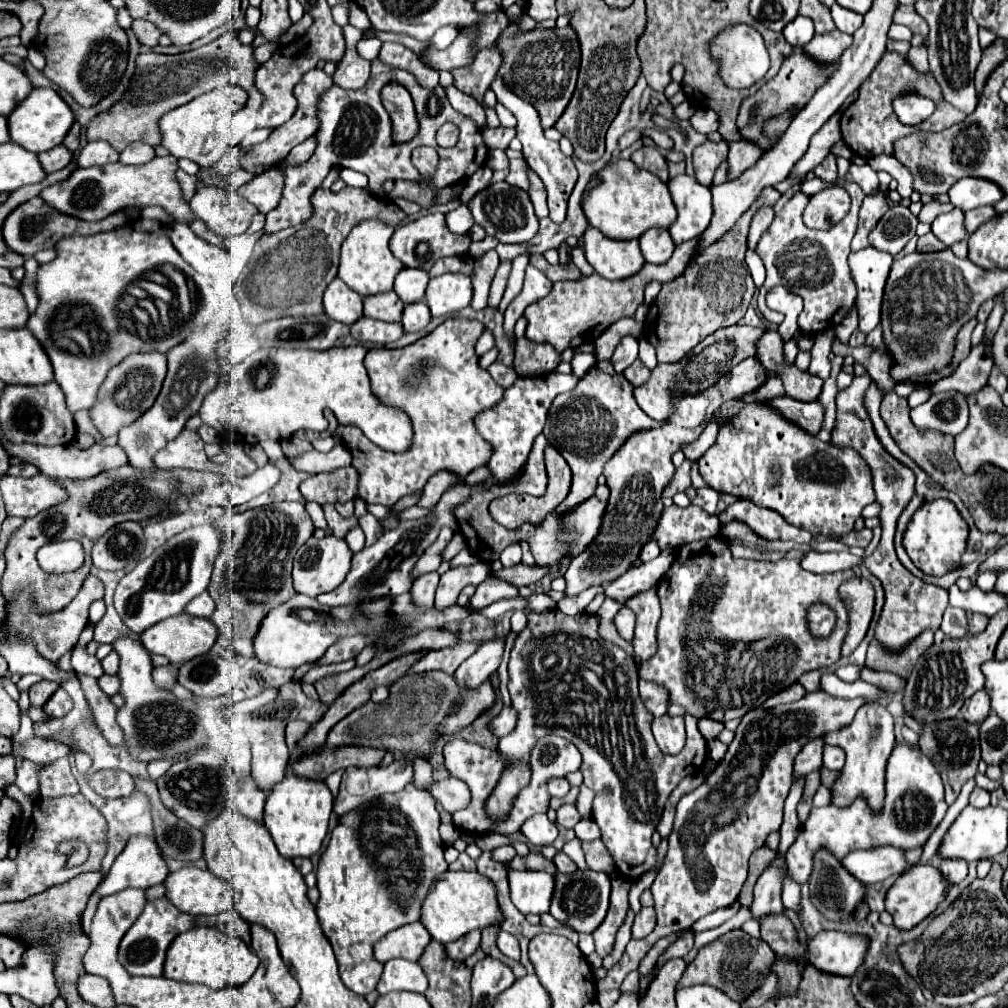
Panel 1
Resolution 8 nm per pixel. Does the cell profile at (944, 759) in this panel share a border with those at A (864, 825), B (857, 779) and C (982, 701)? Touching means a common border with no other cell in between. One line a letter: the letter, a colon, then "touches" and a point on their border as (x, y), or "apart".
A: touches (938, 772)
B: apart
C: touches (966, 720)

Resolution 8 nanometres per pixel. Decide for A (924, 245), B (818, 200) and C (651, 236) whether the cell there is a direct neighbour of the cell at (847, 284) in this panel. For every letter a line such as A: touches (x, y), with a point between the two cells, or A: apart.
A: apart
B: touches (836, 222)
C: apart

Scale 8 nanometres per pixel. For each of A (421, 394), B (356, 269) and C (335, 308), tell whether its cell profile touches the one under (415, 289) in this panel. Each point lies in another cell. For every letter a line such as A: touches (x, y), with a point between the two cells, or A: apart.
A: apart
B: touches (395, 277)
C: apart

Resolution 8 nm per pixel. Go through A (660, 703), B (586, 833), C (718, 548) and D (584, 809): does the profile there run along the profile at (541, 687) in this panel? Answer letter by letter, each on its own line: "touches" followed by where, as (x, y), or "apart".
A: touches (642, 701)
B: touches (597, 826)
C: touches (684, 709)
D: touches (593, 797)

